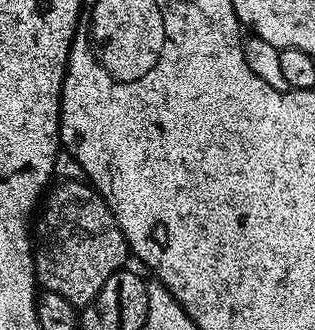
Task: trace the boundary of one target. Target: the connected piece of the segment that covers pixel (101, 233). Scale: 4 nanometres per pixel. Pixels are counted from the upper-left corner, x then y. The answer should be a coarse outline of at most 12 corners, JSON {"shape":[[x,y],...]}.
{"shape":[[60,183],[34,227],[36,281],[83,309],[130,259],[106,201]]}

